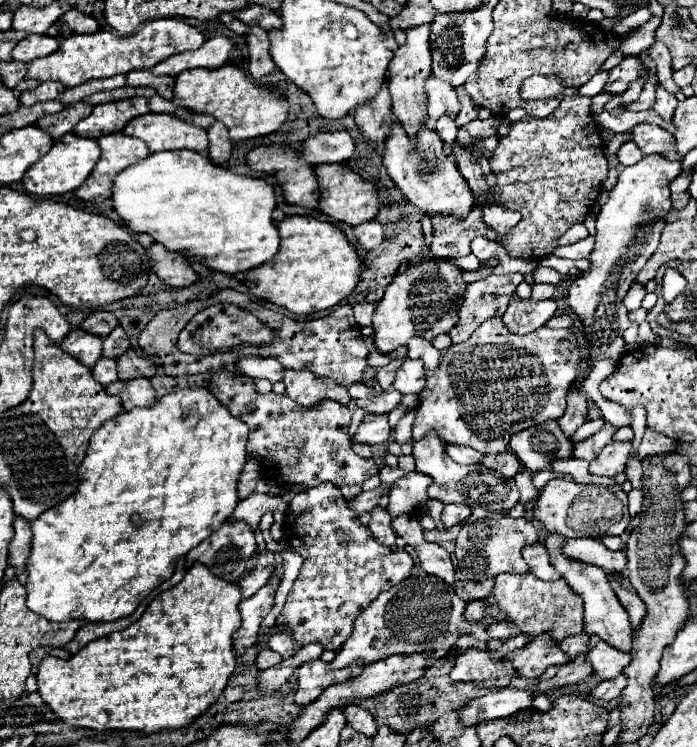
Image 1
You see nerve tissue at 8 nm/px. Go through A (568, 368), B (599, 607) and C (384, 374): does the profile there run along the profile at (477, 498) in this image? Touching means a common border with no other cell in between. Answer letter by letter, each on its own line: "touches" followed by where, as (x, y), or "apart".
A: touches (436, 434)
B: apart
C: apart

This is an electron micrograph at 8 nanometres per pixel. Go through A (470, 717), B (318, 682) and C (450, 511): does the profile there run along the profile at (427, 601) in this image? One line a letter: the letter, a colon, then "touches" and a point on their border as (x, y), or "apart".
A: apart
B: touches (345, 666)
C: apart

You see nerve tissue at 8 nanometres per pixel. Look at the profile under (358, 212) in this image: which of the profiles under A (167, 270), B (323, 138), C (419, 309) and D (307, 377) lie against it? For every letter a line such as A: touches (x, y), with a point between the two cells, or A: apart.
A: apart
B: touches (332, 162)
C: apart
D: apart

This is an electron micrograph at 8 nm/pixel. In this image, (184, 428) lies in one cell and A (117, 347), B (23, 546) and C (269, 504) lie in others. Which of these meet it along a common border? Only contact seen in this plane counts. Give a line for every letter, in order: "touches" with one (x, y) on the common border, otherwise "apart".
A: apart
B: touches (31, 546)
C: touches (234, 509)

